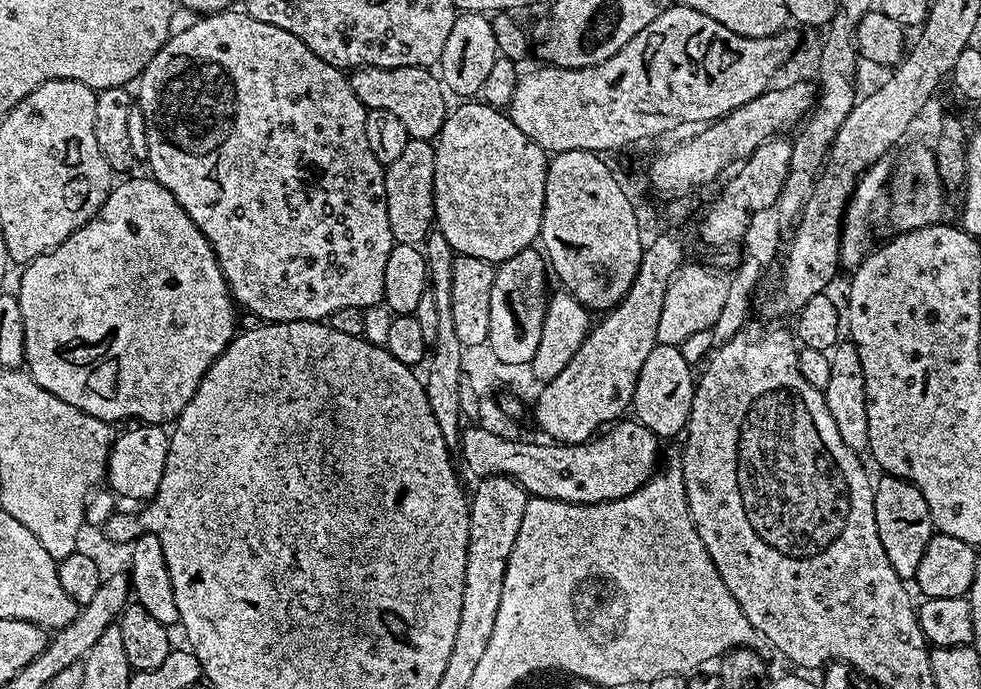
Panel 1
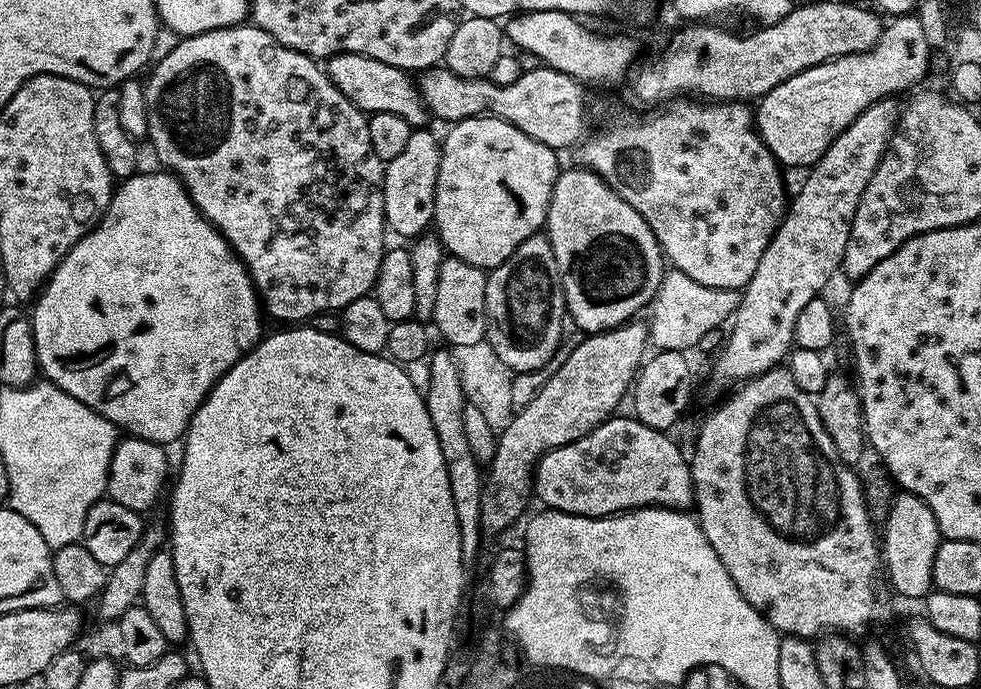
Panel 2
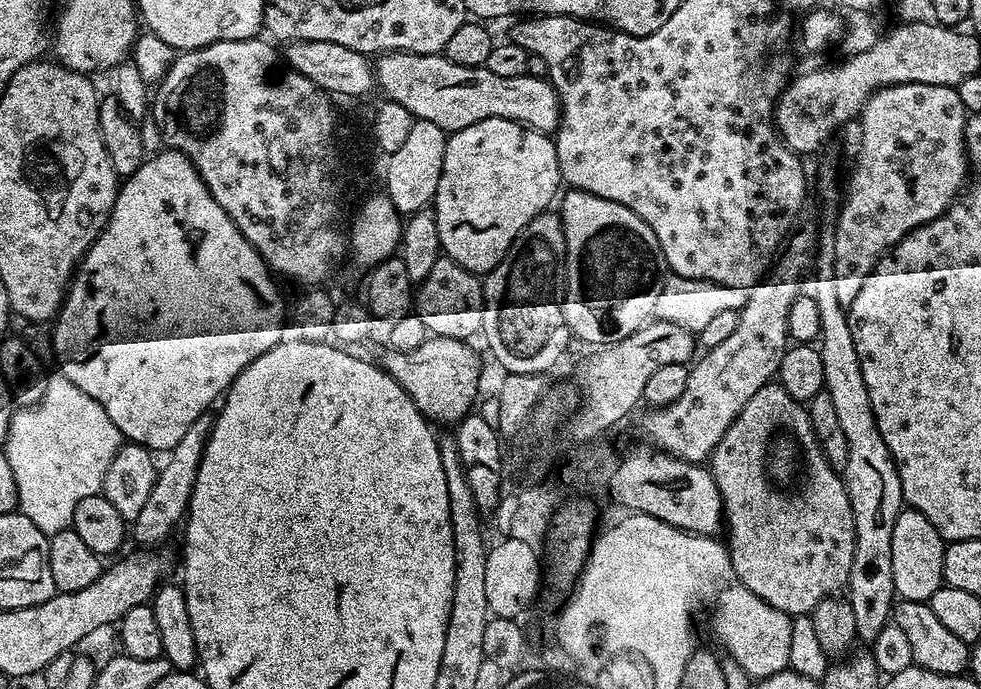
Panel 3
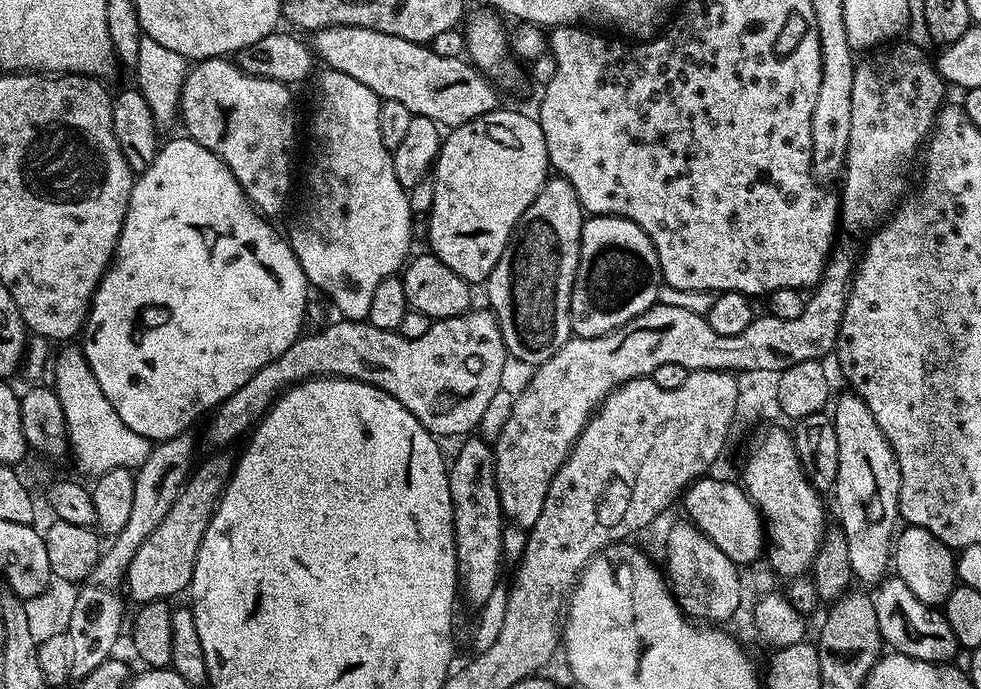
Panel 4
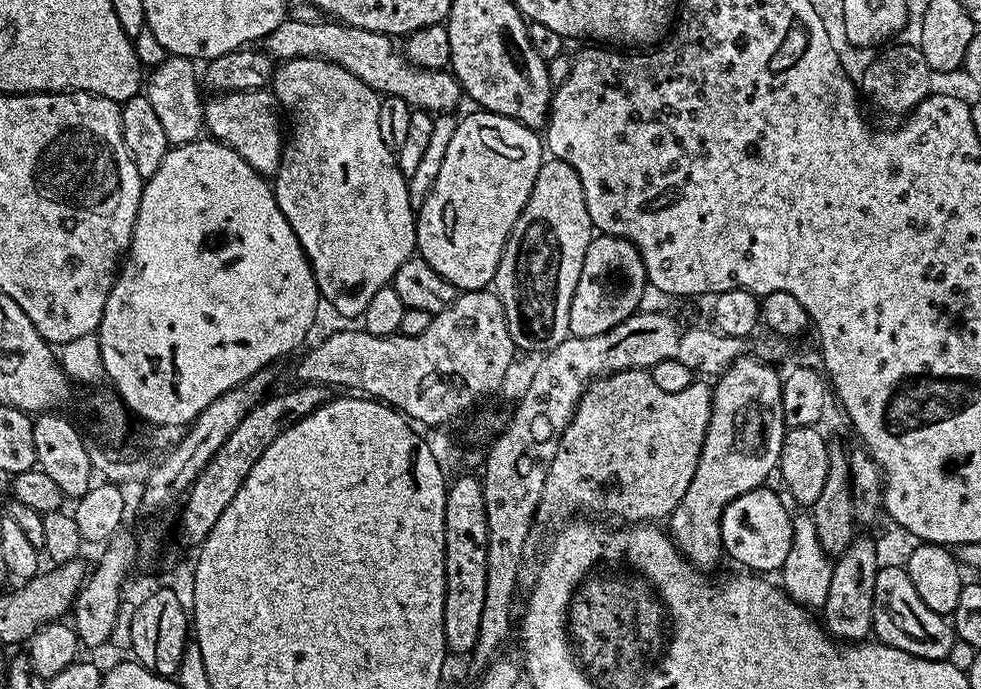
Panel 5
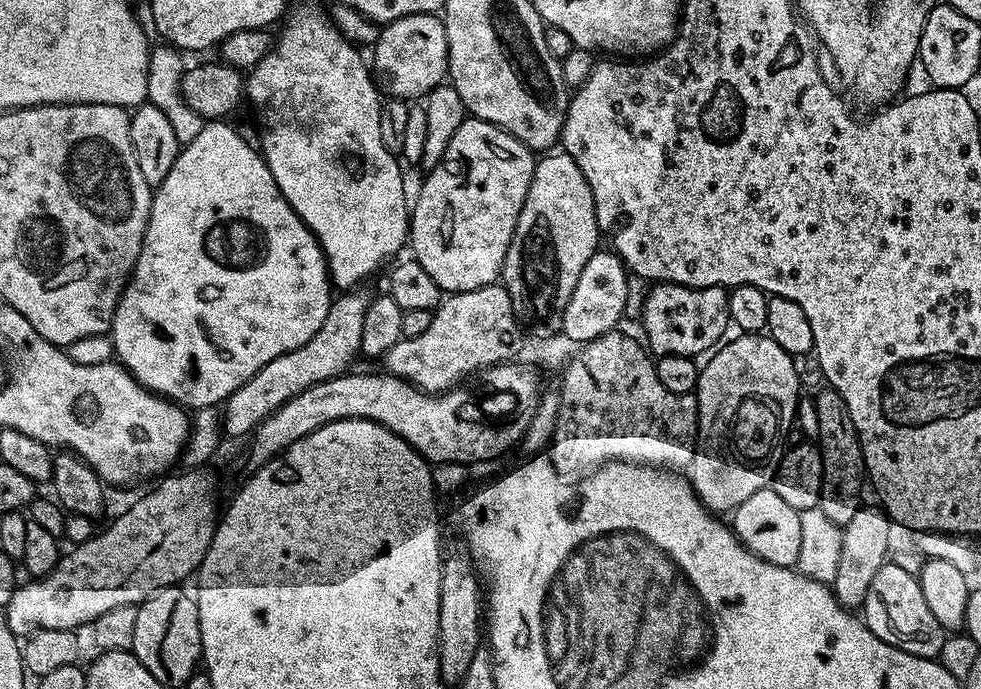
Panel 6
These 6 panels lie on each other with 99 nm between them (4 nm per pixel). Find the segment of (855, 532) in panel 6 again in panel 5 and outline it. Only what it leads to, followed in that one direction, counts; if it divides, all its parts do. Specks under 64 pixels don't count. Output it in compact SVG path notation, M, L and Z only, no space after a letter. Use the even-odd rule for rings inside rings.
M857 535L841 556L835 557L831 565L830 590L822 609L822 624L837 641L864 642L873 635L874 578L880 566L875 553L875 539Z

